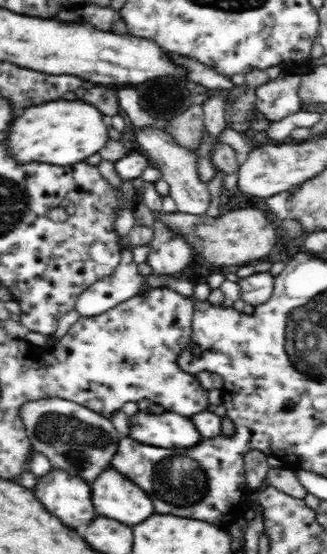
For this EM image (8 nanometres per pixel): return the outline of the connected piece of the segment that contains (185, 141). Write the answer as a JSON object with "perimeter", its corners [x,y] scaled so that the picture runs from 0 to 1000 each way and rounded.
{"perimeter":[[[581,191],[535,213],[514,213],[502,233],[529,245],[541,260],[578,273],[602,274],[627,244],[624,193]]]}

